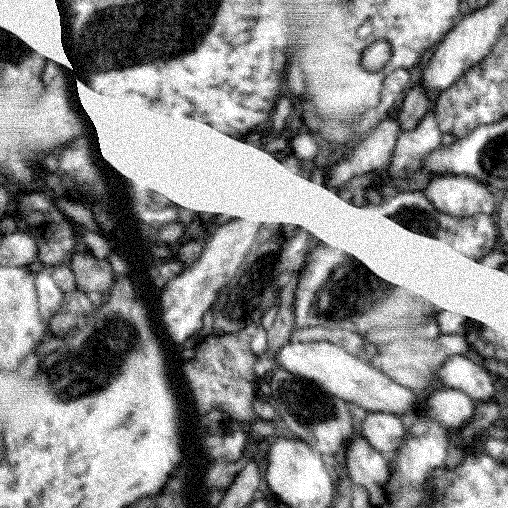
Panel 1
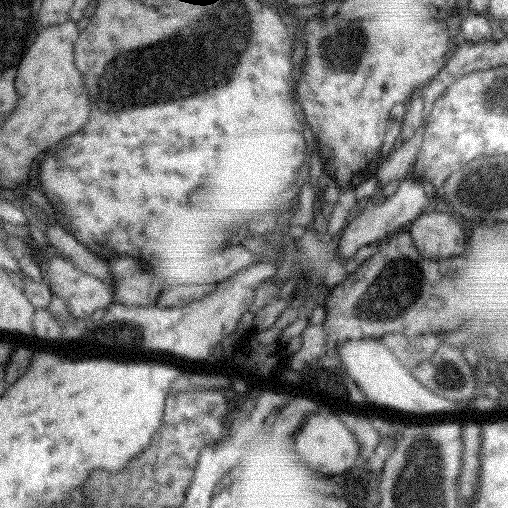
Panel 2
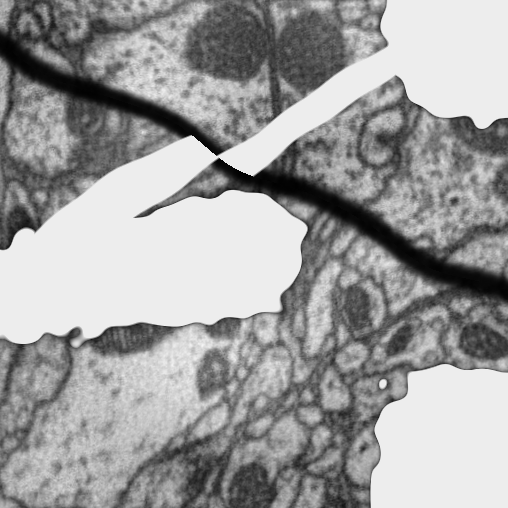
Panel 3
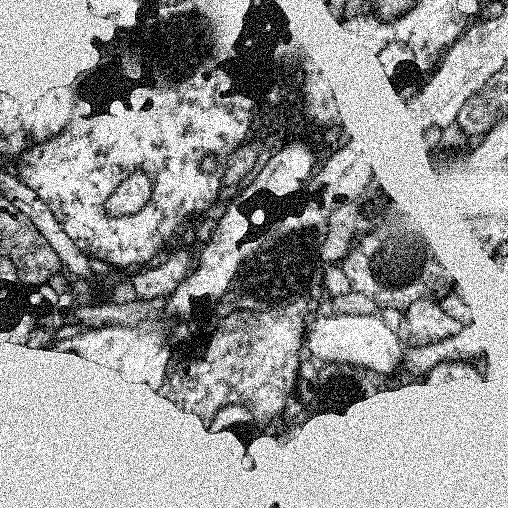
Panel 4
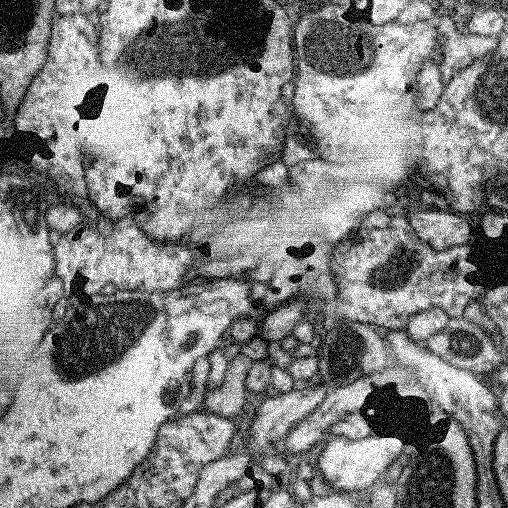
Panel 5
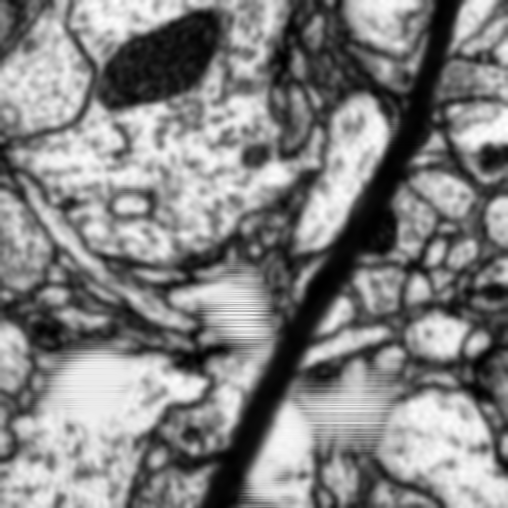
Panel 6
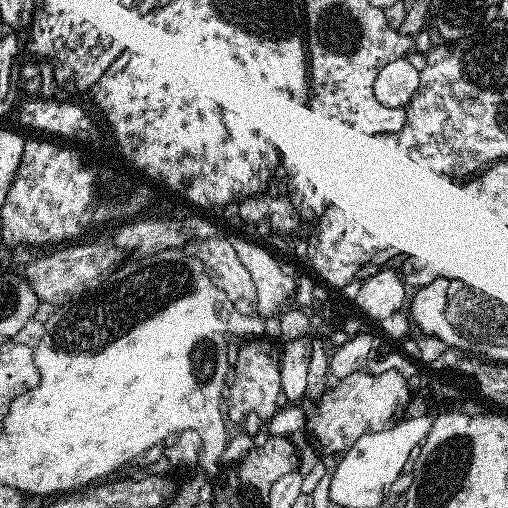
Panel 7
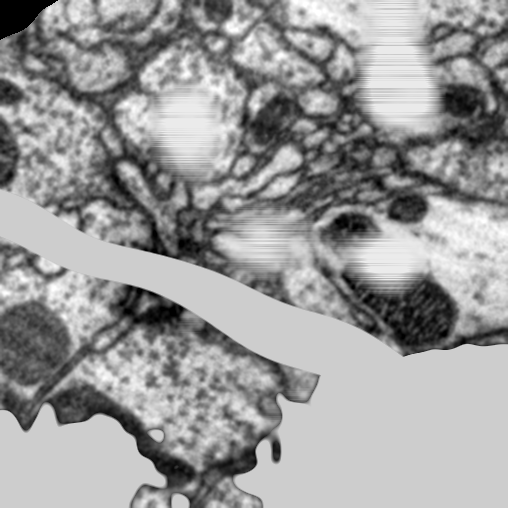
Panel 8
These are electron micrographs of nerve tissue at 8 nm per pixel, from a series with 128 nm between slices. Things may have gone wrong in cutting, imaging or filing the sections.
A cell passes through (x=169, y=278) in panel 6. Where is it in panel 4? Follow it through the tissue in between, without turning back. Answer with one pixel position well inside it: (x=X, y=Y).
(x=98, y=267)

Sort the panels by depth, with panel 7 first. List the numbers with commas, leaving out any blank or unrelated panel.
7, 3, 8, 5, 2, 1, 4, 6

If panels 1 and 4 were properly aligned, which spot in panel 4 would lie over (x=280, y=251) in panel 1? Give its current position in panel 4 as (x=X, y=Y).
(x=302, y=234)

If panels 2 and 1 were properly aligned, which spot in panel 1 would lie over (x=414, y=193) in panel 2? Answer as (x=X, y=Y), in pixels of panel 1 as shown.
(x=425, y=157)

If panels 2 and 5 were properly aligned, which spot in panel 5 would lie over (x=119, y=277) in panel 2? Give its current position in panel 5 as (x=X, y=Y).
(x=122, y=261)

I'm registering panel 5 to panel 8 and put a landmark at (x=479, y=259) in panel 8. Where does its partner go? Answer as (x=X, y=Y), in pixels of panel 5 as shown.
(x=98, y=414)

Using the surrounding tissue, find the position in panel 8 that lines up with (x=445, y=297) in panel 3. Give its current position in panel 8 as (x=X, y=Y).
(x=207, y=55)

